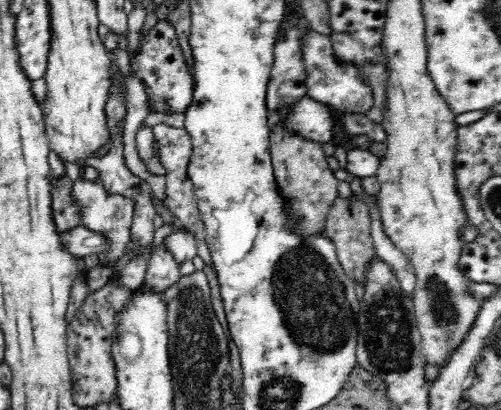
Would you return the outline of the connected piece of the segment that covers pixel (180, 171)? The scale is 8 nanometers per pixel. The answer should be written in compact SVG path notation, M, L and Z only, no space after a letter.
M157 123L152 127L155 136L155 148L160 157L161 164L166 169L167 189L165 189L165 205L181 222L183 229L191 232L195 236L197 244L197 255L204 261L205 265L213 267L212 257L206 243L204 224L200 219L197 198L194 186L188 177L188 162L191 161L192 144L189 133L183 127L171 127L167 123Z

